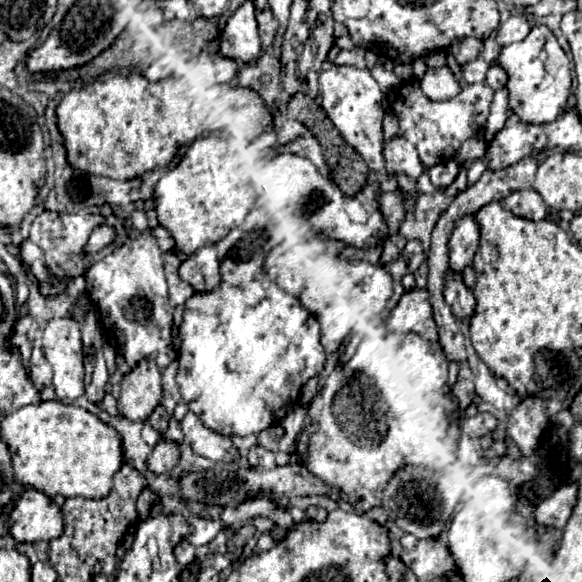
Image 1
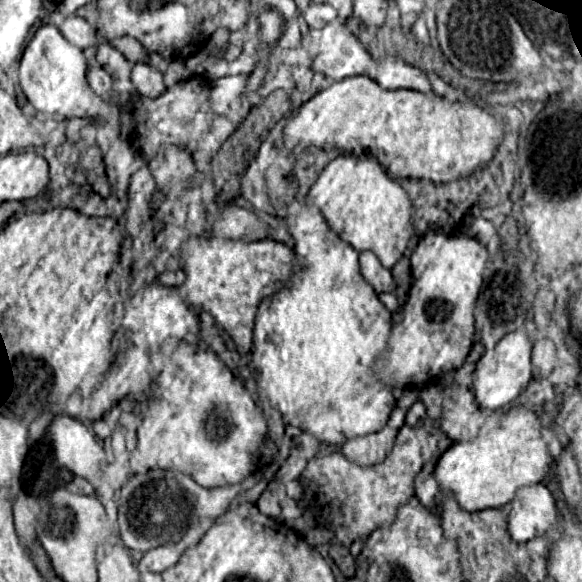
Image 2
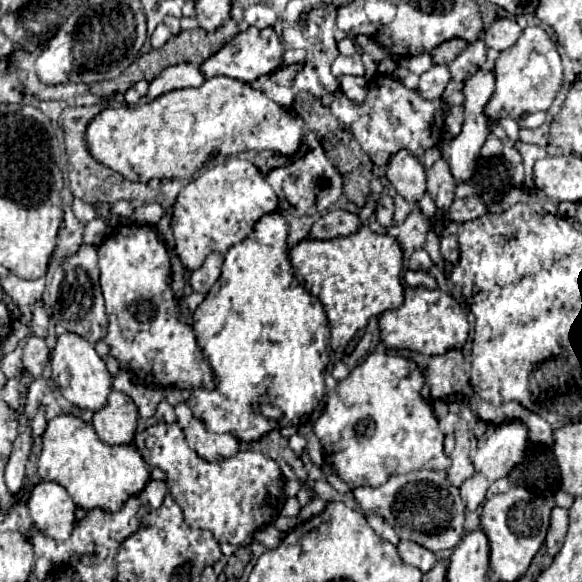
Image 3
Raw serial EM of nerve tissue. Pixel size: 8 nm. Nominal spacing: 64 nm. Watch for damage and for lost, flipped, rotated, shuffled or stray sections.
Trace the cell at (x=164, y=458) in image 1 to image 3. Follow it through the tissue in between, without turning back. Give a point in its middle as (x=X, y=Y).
(x=150, y=498)

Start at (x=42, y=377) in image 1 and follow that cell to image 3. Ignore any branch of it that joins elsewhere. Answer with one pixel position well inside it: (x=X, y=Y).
(x=35, y=353)

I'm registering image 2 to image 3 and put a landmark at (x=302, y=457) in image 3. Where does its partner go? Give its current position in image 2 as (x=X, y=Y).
(x=279, y=457)

